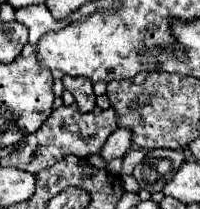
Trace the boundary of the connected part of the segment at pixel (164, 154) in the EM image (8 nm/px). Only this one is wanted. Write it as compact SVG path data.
M158 148L146 152L146 158L134 168L134 178L142 190L160 192L164 184L176 174L182 166L184 156L178 150Z

